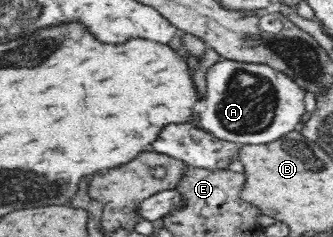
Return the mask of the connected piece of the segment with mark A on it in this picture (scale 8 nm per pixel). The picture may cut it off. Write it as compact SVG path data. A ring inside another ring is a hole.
M220 59L208 69L206 79L206 99L195 114L195 124L202 130L213 134L220 140L234 142L240 145L266 144L281 136L296 130L302 114L306 111L304 102L304 90L288 74L276 70L268 64L256 62L240 62L235 60Z

